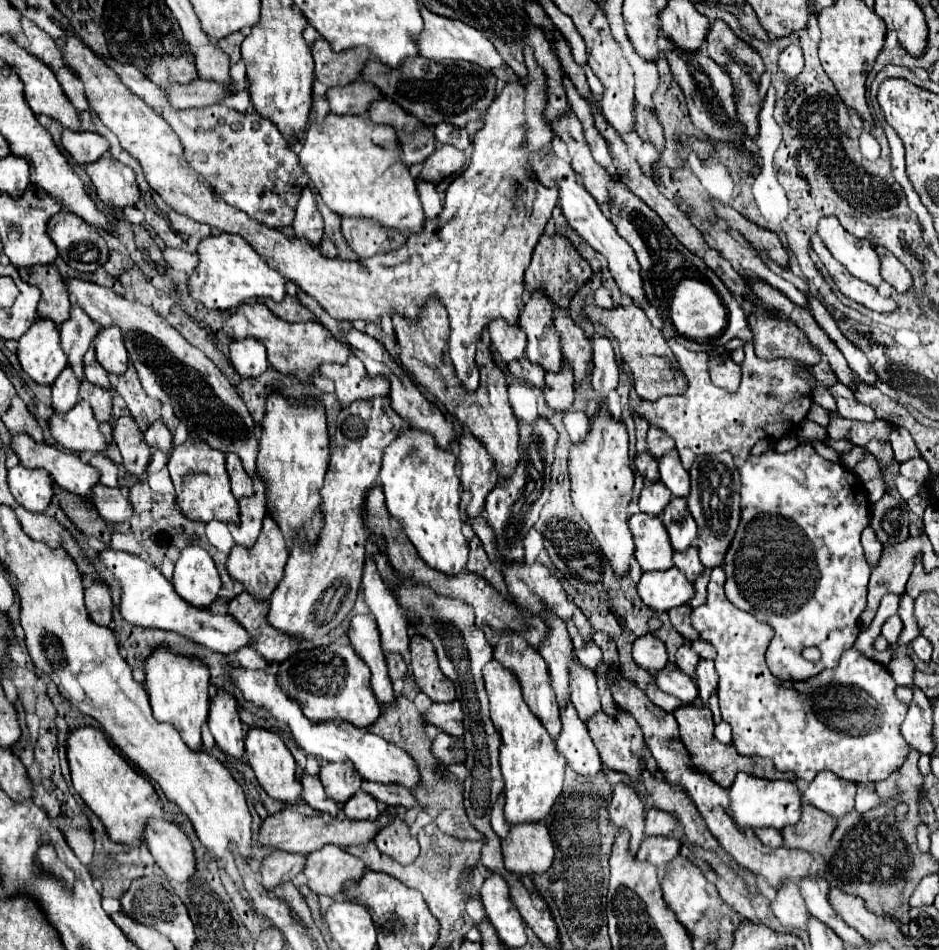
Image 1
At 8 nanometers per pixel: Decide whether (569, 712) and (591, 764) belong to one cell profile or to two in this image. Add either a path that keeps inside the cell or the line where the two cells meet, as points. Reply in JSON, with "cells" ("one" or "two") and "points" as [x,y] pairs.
{"cells":"one","points":[[574,739]]}

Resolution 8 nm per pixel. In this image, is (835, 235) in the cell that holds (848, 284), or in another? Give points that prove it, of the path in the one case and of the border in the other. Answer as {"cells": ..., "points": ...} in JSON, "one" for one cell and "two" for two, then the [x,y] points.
{"cells":"two","points":[[815,234],[826,245],[832,257],[844,265],[854,277],[877,287]]}

